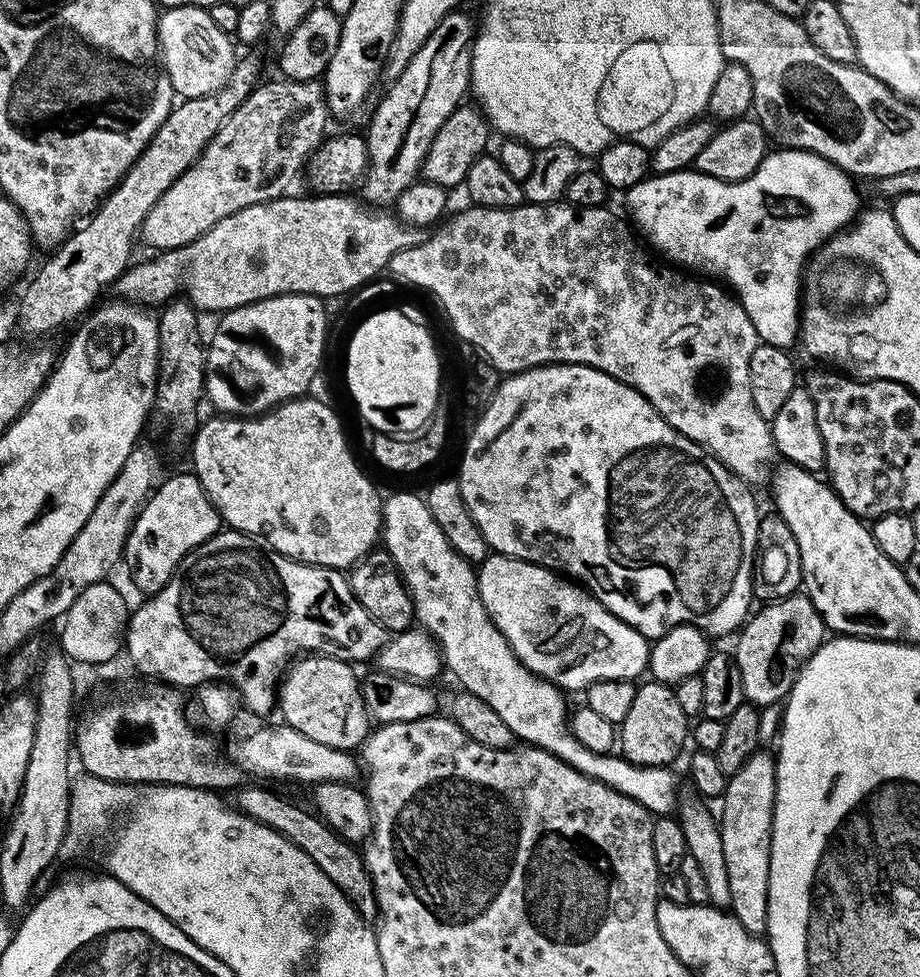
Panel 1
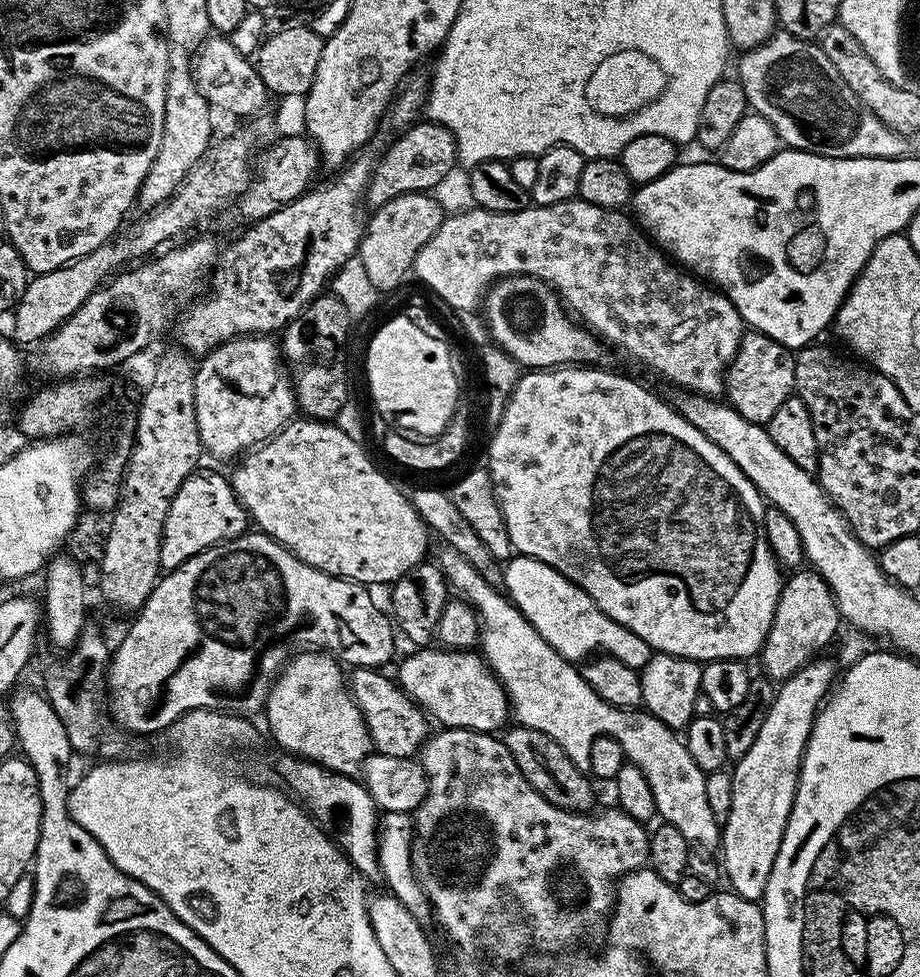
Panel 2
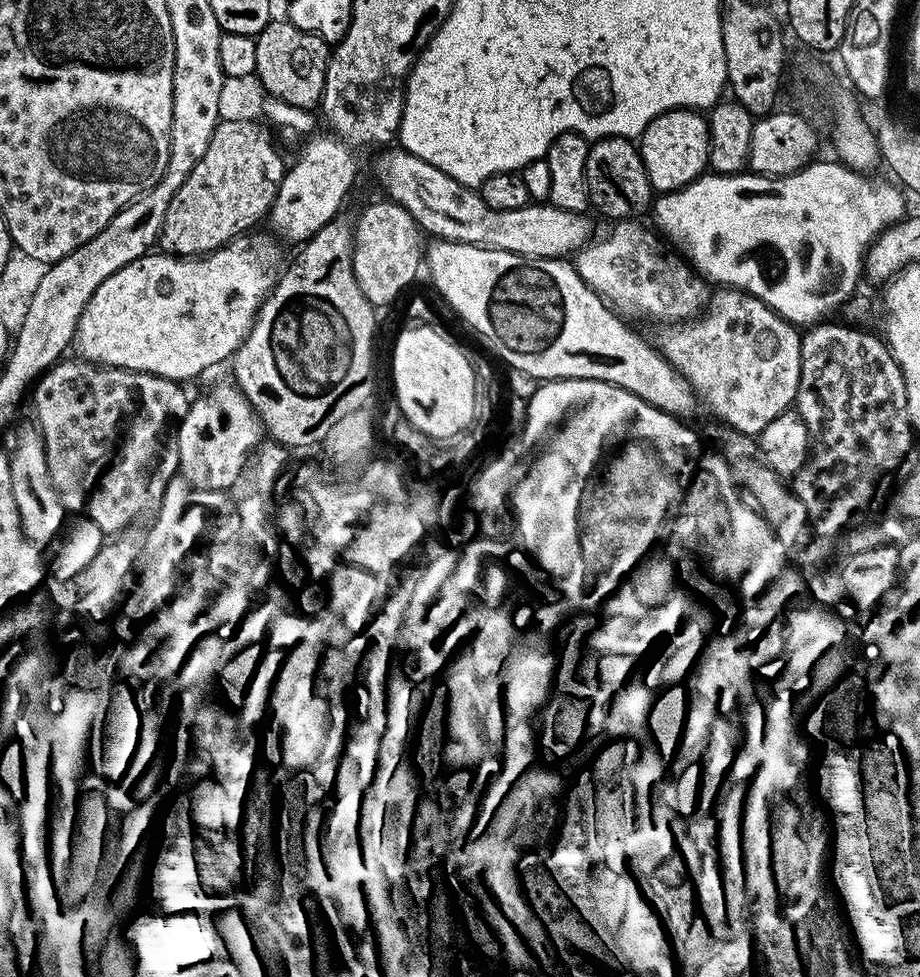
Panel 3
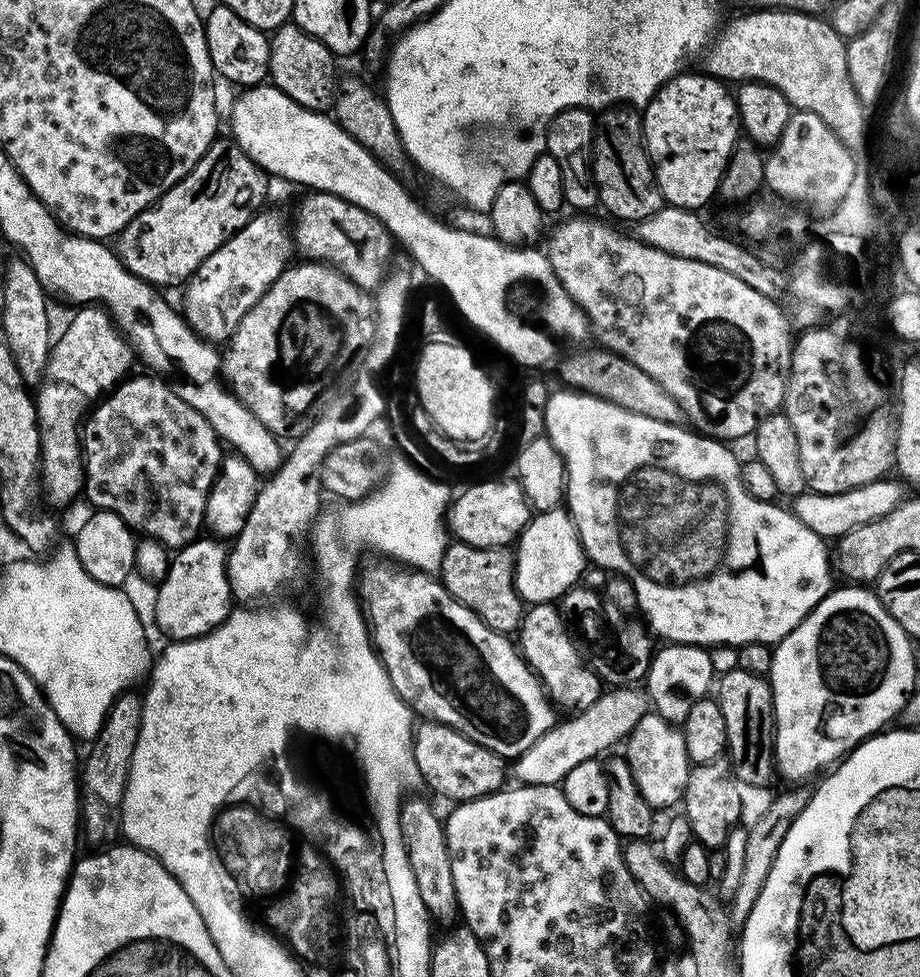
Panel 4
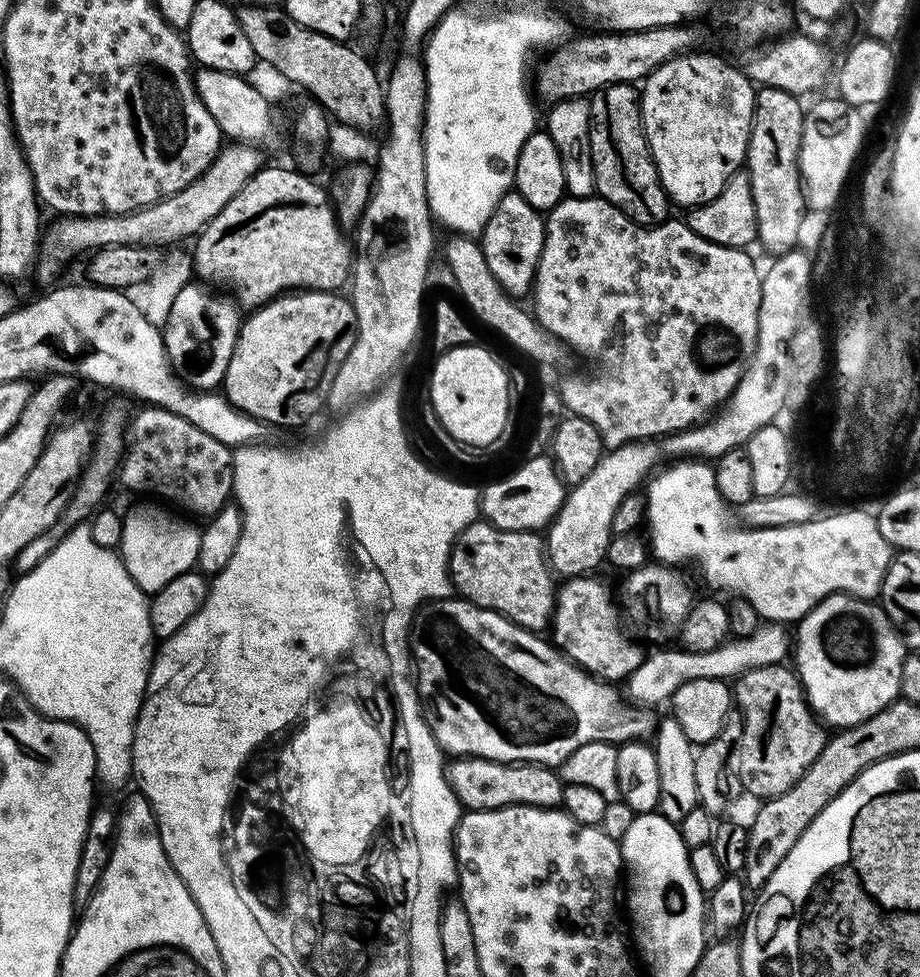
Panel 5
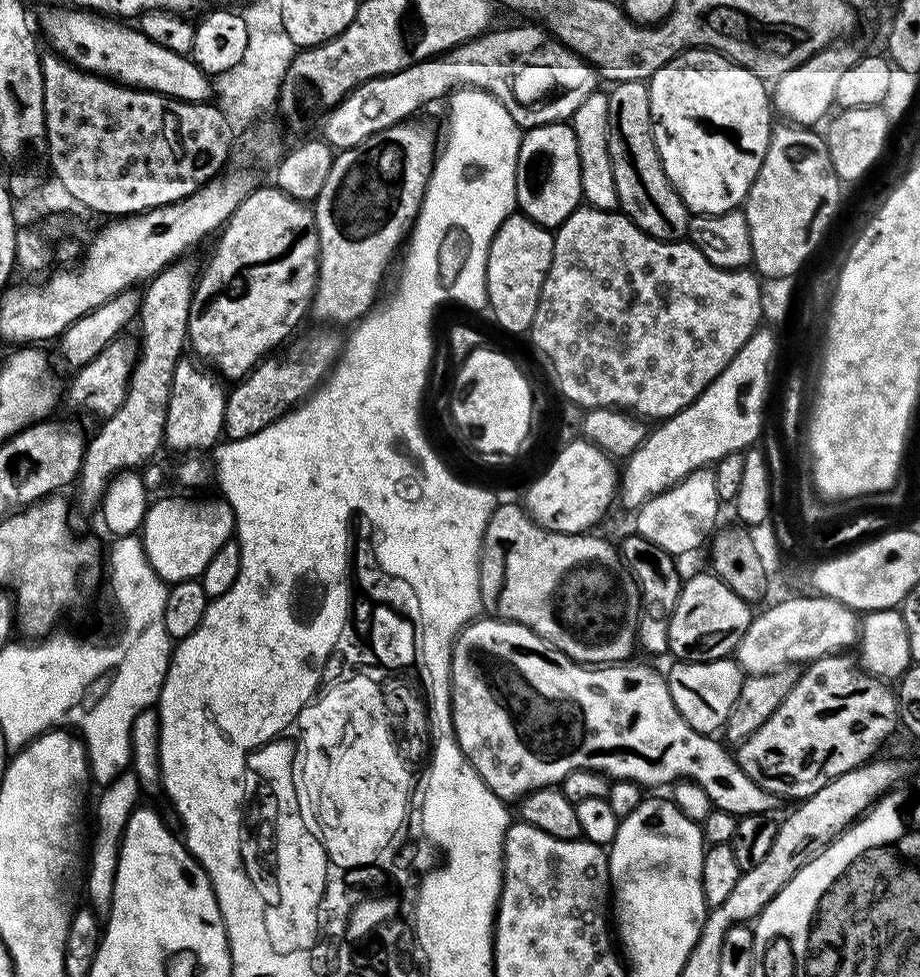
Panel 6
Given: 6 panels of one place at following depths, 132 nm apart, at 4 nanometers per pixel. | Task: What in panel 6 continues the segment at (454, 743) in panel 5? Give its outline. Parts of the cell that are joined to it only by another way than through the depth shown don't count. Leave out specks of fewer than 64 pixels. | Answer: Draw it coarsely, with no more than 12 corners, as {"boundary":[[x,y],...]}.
{"boundary":[[477,618],[458,746],[505,802],[574,770],[771,813],[667,679]]}

